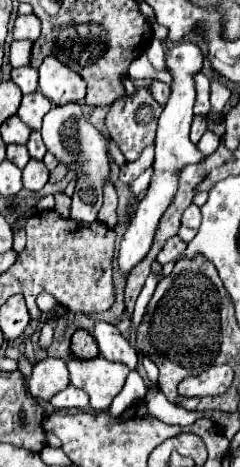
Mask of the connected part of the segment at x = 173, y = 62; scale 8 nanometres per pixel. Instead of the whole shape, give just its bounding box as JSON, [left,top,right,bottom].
[118,42,206,274]

